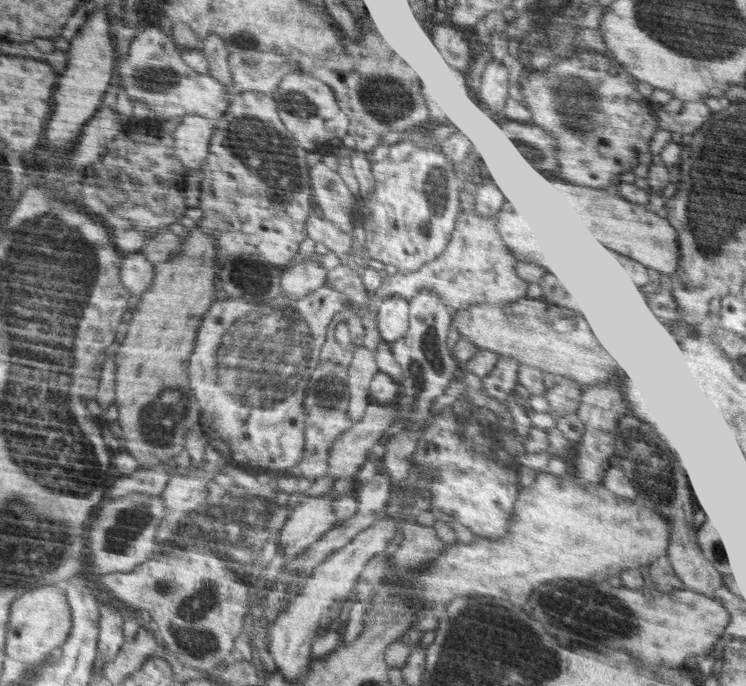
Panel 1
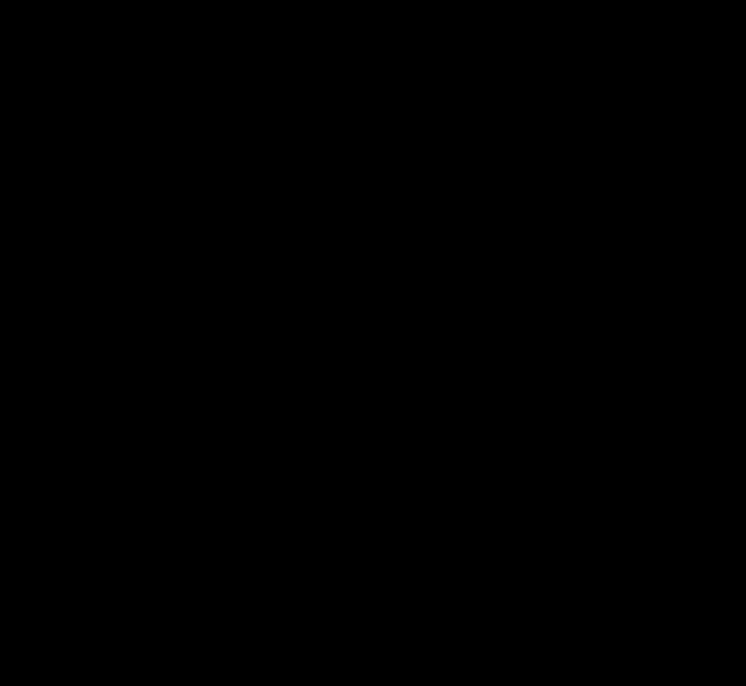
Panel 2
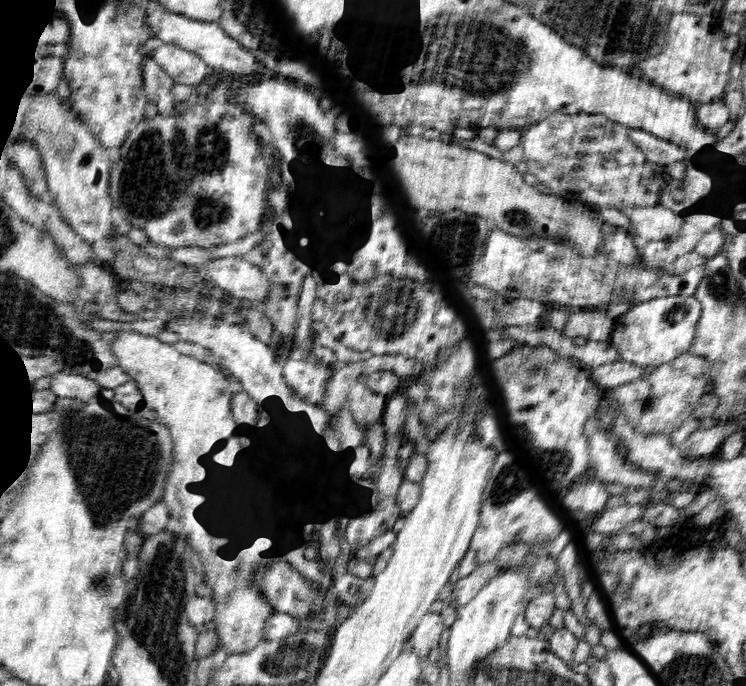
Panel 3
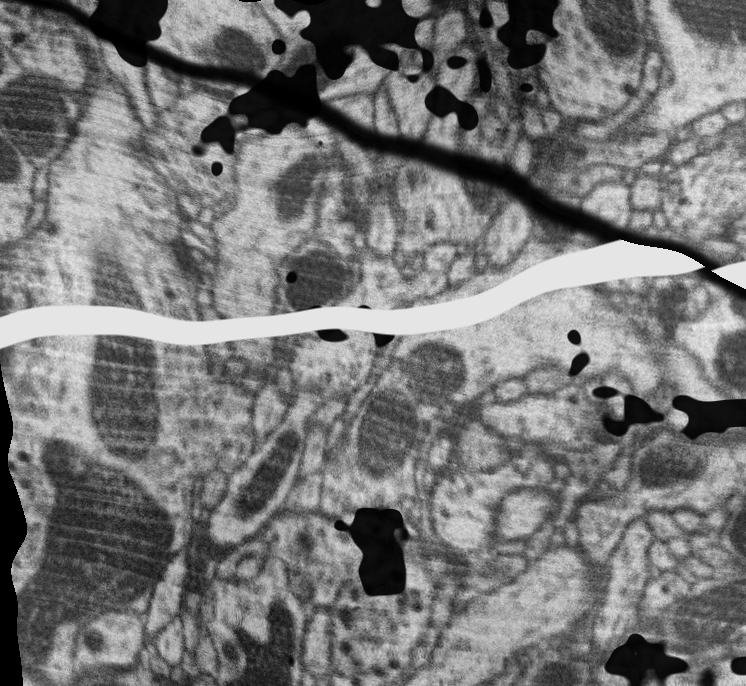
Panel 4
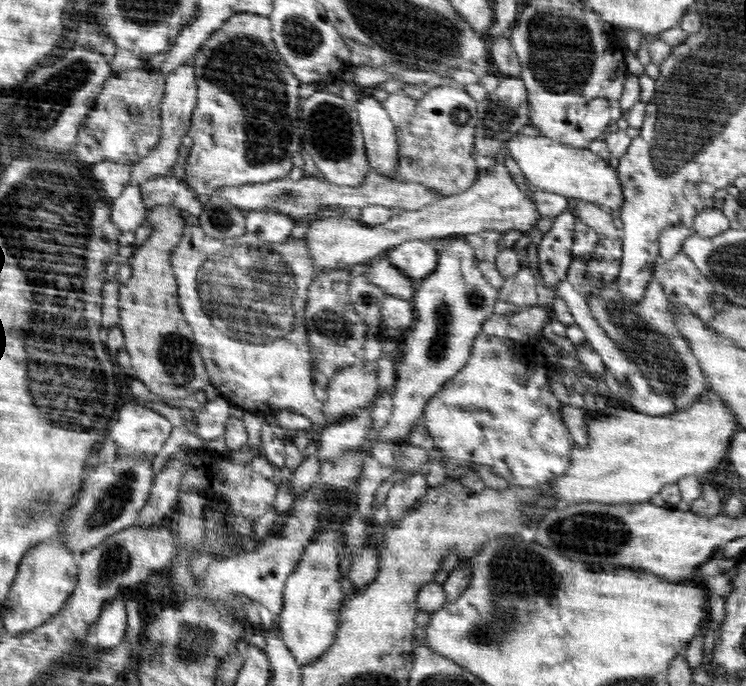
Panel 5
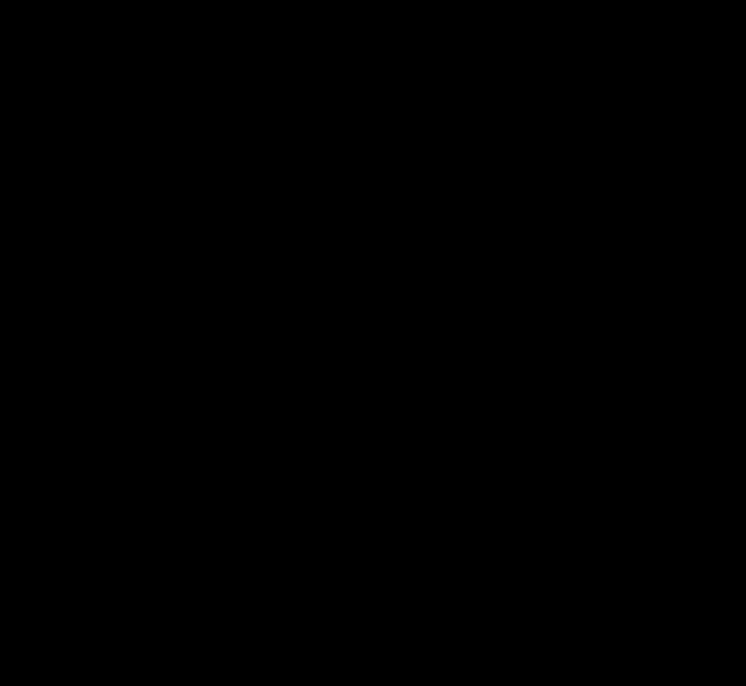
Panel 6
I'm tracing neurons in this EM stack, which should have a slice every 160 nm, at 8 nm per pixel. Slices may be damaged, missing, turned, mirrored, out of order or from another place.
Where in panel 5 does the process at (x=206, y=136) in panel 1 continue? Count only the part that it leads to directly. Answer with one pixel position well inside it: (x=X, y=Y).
(x=181, y=88)

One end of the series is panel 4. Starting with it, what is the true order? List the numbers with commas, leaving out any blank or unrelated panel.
4, 3, 1, 5

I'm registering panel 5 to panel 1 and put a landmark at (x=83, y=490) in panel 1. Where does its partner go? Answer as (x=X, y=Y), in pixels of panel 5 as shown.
(x=102, y=426)

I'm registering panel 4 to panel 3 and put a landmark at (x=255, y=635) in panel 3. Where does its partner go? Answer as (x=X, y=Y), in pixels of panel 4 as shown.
(x=694, y=525)

